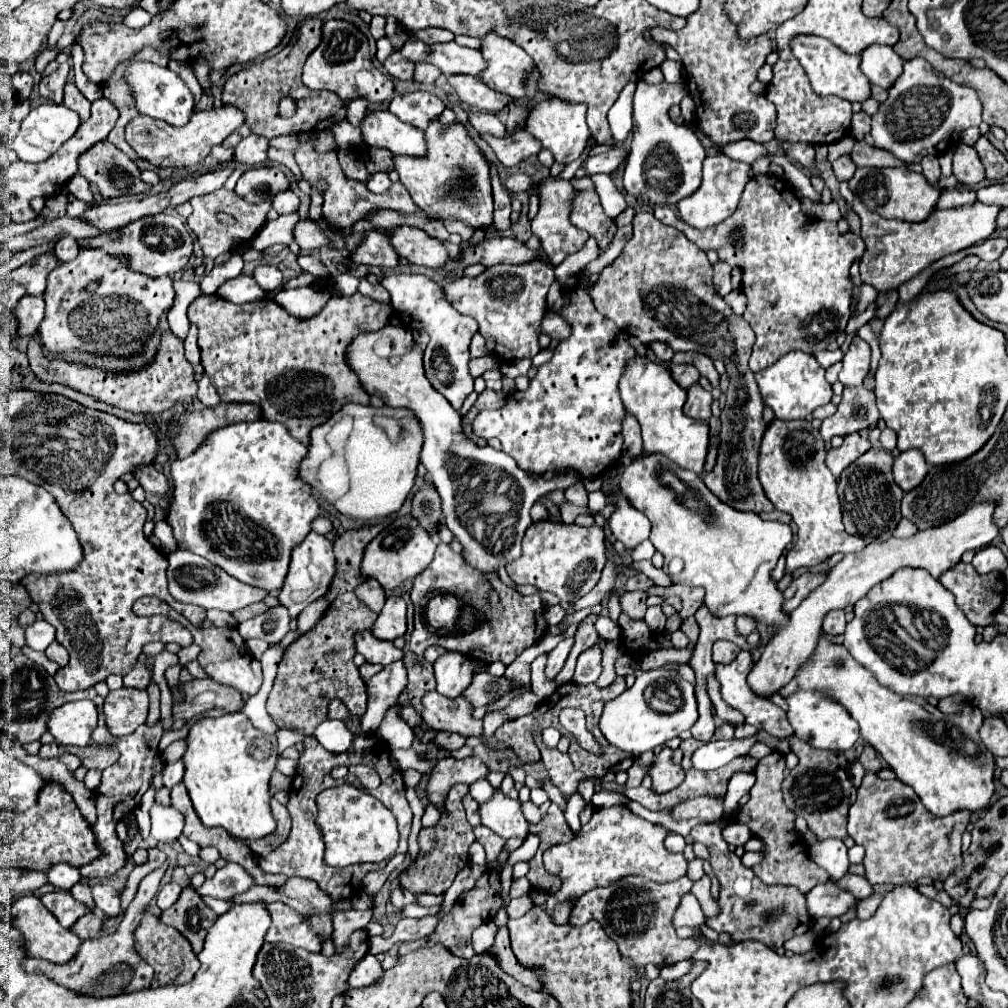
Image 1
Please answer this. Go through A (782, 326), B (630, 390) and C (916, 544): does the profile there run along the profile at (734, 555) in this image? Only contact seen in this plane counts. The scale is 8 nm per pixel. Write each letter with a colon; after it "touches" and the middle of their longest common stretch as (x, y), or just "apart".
A: apart
B: touches (675, 463)
C: touches (783, 627)

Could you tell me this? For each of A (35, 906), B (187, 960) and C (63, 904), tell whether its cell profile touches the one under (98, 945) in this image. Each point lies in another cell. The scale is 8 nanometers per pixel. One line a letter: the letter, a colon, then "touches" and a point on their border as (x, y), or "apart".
A: touches (56, 962)
B: touches (139, 953)
C: apart

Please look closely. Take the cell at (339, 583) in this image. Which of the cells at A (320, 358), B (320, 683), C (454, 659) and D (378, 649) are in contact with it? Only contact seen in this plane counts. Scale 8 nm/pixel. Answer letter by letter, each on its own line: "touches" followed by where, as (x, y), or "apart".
A: apart
B: touches (340, 594)
C: apart
D: apart

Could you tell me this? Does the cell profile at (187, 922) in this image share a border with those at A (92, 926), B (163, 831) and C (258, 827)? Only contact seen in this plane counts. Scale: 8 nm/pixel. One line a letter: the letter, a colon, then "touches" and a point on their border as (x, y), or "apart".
A: apart
B: apart
C: apart

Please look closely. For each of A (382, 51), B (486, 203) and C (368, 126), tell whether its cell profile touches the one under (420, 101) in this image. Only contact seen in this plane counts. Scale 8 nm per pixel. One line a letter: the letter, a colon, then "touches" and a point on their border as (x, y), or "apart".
A: apart
B: touches (429, 121)
C: touches (403, 120)

